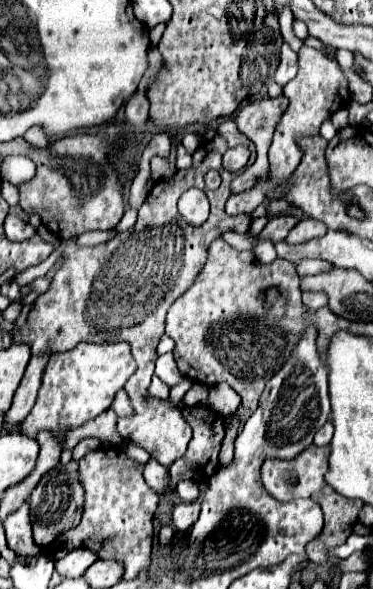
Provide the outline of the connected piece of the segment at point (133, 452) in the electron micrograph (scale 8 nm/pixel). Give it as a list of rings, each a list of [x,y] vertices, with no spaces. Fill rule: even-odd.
[[[126,443],[126,445],[124,445],[124,453],[126,453],[130,459],[138,461],[140,465],[144,465],[144,463],[150,459],[150,455],[148,455],[148,453],[146,453],[142,447],[132,445],[132,443]]]

